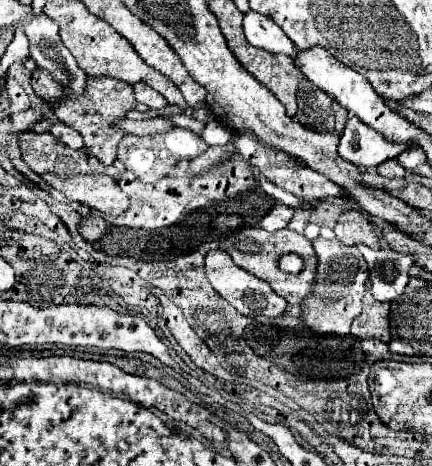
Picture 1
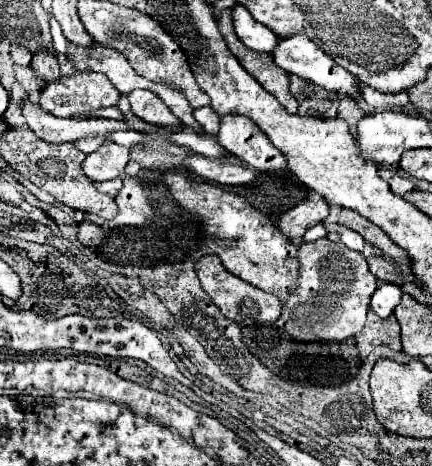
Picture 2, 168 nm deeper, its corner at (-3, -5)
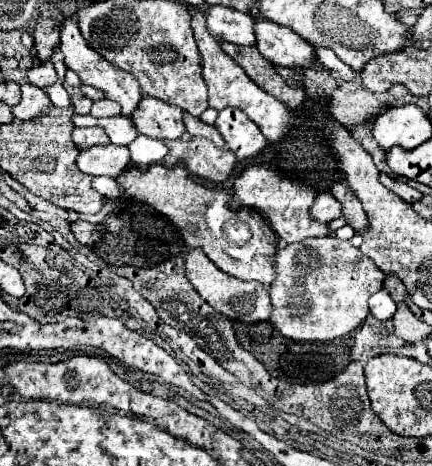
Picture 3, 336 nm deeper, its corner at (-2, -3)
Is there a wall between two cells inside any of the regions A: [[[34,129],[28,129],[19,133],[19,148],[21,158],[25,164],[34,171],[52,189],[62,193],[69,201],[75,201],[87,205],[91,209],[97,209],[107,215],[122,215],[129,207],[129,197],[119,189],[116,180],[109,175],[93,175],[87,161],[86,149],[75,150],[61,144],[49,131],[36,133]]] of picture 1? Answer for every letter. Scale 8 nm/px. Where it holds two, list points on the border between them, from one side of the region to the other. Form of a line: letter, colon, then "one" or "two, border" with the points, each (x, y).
A: one

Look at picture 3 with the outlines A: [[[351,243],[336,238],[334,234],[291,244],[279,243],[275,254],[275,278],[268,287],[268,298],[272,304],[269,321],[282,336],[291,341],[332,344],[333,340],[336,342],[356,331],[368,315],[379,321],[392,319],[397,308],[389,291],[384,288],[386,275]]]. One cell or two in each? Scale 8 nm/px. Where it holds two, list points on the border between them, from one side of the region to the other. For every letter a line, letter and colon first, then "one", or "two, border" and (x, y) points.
A: two, border (383, 288), (368, 298), (367, 304), (370, 314)

